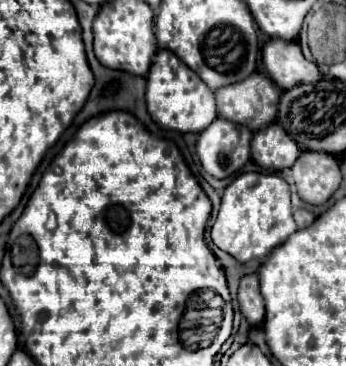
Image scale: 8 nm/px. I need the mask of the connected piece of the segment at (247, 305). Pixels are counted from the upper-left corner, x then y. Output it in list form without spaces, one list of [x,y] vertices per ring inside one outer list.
[[[257,273],[245,275],[241,279],[237,301],[239,301],[243,317],[251,325],[257,325],[257,323],[263,321],[263,317],[265,317],[265,303],[263,303],[261,291],[259,291],[259,277],[257,277]]]

